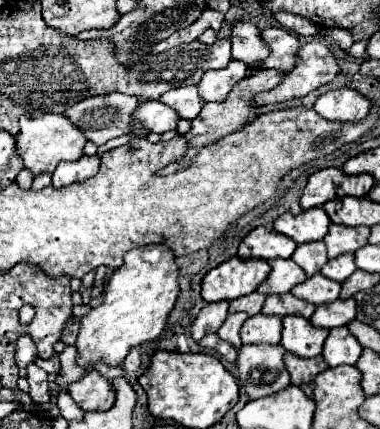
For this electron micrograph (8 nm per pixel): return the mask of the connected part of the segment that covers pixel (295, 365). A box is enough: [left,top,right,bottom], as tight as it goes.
[284,352,328,396]

